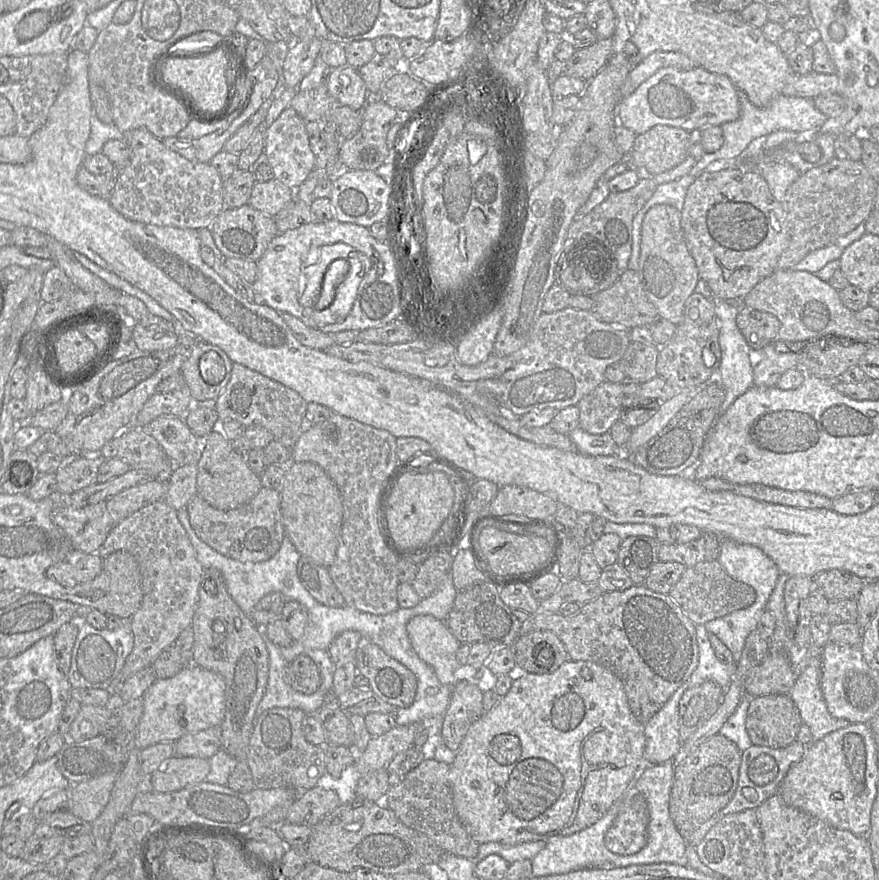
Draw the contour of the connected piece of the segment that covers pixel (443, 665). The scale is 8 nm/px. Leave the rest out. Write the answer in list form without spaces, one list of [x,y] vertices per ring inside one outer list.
[[[428,614],[417,615],[409,620],[406,630],[420,659],[434,669],[442,684],[453,686],[458,680],[456,652],[460,642],[446,622]]]

